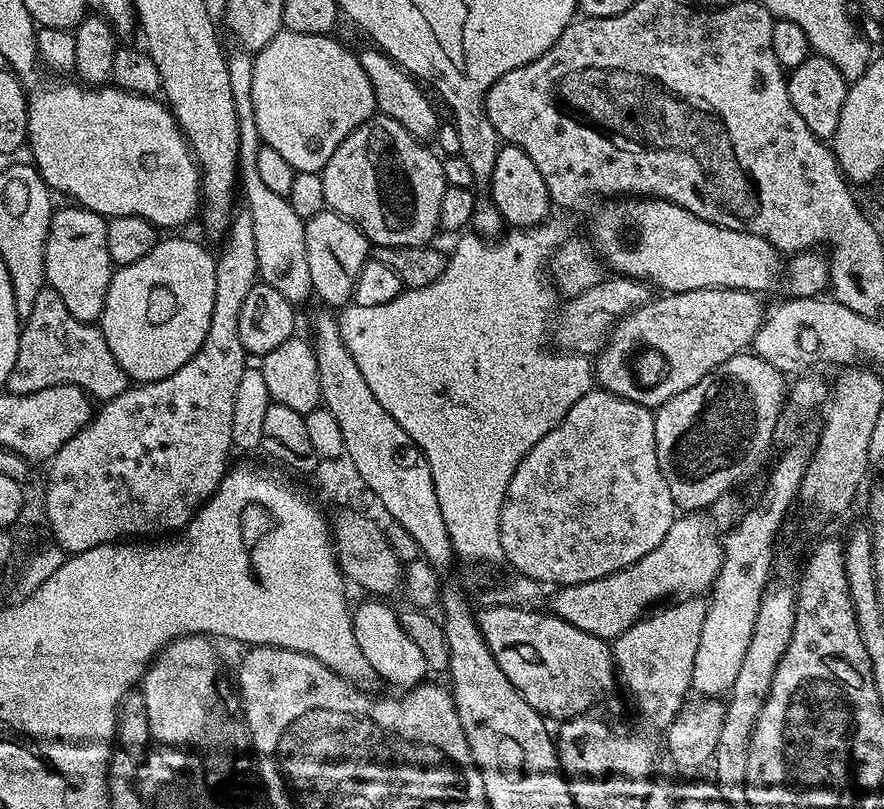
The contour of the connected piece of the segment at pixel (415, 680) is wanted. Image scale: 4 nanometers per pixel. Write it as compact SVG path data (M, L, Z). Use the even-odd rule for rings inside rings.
M364 598L360 605L351 609L352 629L354 639L358 642L358 647L362 649L362 654L366 654L366 662L374 666L377 677L388 684L393 684L393 689L407 690L415 688L417 684L425 683L429 675L426 666L426 657L420 653L418 646L406 635L406 630L402 630L400 617L397 609L392 609L391 603L380 598Z

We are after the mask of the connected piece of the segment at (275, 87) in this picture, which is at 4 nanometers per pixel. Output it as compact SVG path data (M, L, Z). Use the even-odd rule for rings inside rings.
M282 30L274 38L270 38L270 42L266 42L266 46L255 53L252 61L253 66L253 108L254 117L257 123L258 134L261 141L267 147L278 150L278 154L282 154L282 158L286 158L286 162L290 162L290 166L295 172L318 172L323 173L326 162L330 162L330 158L334 154L334 150L338 150L338 146L342 146L342 142L348 137L358 126L362 126L377 111L376 99L374 98L374 90L370 86L370 78L366 78L366 70L362 70L360 65L360 57L354 51L351 52L344 44L332 40L331 35L315 36L314 34L298 34L297 32L289 32Z

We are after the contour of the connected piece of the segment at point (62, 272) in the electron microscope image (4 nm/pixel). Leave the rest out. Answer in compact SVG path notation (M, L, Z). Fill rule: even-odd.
M68 206L55 213L46 242L46 284L62 298L66 310L78 322L90 324L99 321L104 313L108 287L114 265L106 246L108 220L88 208Z

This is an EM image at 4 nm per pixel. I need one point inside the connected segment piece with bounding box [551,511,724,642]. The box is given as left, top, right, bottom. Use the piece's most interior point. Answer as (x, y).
(686, 562)

